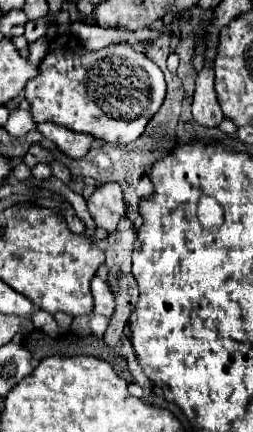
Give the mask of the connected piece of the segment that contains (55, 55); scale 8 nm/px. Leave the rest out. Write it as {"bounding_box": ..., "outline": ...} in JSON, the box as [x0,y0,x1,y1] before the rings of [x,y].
{"bounding_box":[26,36,166,144],"outline":[[[56,36],[52,42],[50,42],[50,50],[46,54],[46,58],[40,62],[40,74],[36,78],[32,78],[28,84],[26,84],[26,100],[30,102],[30,112],[32,112],[32,118],[34,122],[54,122],[54,124],[60,124],[60,126],[66,126],[68,130],[74,130],[74,132],[80,132],[80,134],[88,134],[96,140],[104,140],[104,142],[122,142],[122,144],[128,144],[128,142],[134,142],[146,128],[146,124],[150,122],[150,118],[158,112],[158,108],[162,106],[164,102],[164,96],[166,96],[166,82],[164,82],[164,74],[162,70],[152,62],[148,60],[142,52],[134,50],[134,46],[130,44],[110,44],[102,50],[96,50],[96,52],[88,52],[74,36]]]}

